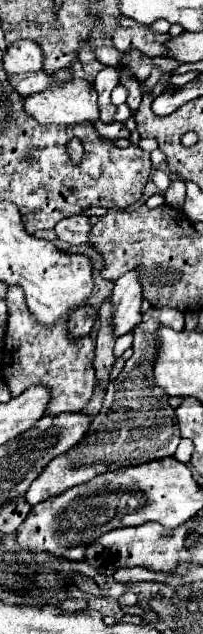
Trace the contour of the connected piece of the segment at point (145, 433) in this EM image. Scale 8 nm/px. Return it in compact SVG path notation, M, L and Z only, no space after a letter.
M170 307L150 309L142 315L142 323L138 323L132 331L134 355L124 363L124 369L120 371L118 379L110 381L106 389L104 405L100 413L94 417L92 427L88 429L88 435L84 435L84 439L76 447L72 447L68 453L52 459L44 467L44 471L36 477L36 481L26 491L26 501L30 505L36 505L44 499L60 495L68 487L86 483L100 473L174 455L182 437L176 427L174 409L168 405L168 395L162 387L156 385L156 379L154 379L154 365L156 365L158 347L160 347L156 333L160 327L182 331L184 315L180 315L180 311Z

